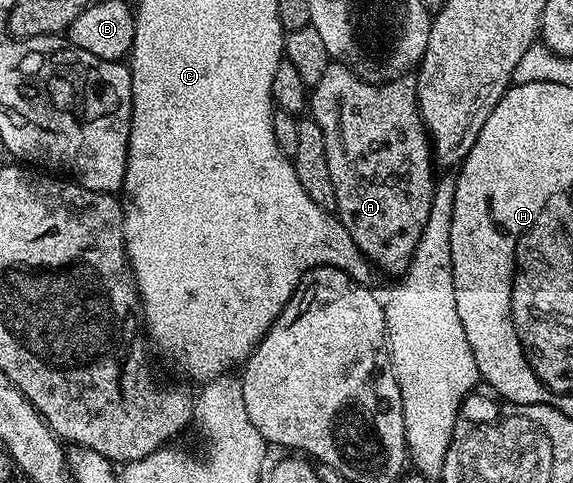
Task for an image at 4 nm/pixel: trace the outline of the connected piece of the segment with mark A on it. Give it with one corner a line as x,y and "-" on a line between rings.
329,63
322,79
311,85
310,118
322,126
322,138
326,138
326,166
330,166
330,182
334,182
335,215
339,216
342,226
350,230
350,238
358,242
358,250
362,250
367,260
381,273
399,277
408,271
414,246
418,246
418,238
422,238
437,182
437,177
432,176
432,141
420,116
415,79
405,74
385,84
371,84
361,80
348,65

